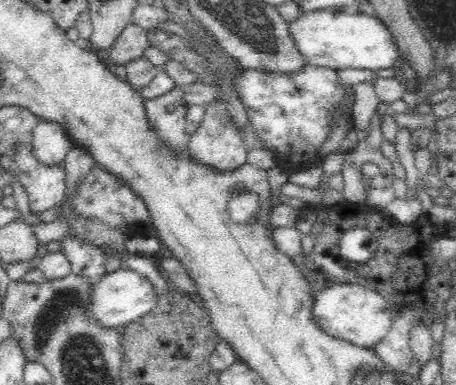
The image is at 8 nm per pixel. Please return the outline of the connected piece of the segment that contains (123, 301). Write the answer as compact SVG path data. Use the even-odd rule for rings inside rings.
M121 266L92 285L87 312L106 329L124 328L125 325L146 316L154 308L157 296L155 286L147 277Z

